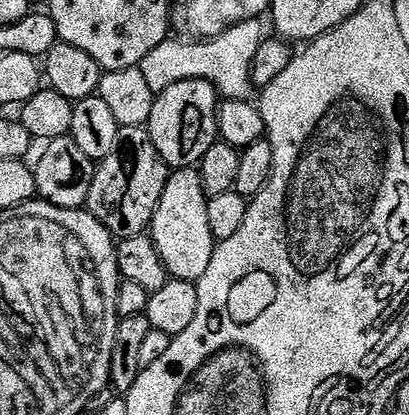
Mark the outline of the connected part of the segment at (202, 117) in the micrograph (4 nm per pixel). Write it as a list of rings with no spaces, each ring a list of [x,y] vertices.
[[[188,79],[172,83],[154,98],[152,115],[148,122],[150,138],[156,143],[156,151],[171,170],[197,166],[199,159],[219,140],[218,106],[220,94],[212,83],[200,79]]]

